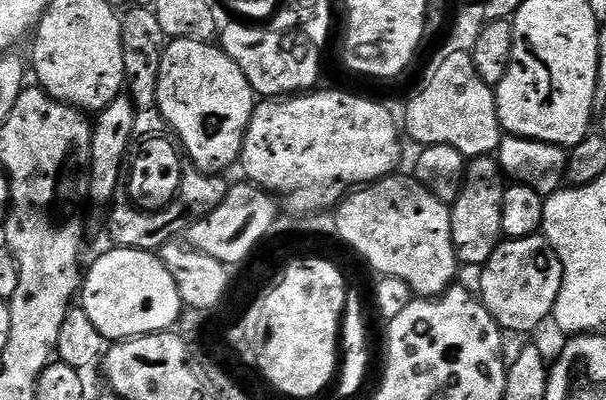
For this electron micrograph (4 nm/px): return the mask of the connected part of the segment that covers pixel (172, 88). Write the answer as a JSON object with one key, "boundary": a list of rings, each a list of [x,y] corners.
{"boundary":[[[171,39],[158,66],[158,94],[156,111],[170,122],[172,130],[178,134],[177,142],[181,150],[190,154],[189,162],[207,175],[222,175],[230,166],[237,164],[242,157],[242,146],[248,129],[248,121],[256,106],[256,96],[248,77],[240,73],[240,65],[228,57],[221,46],[200,41]]]}

